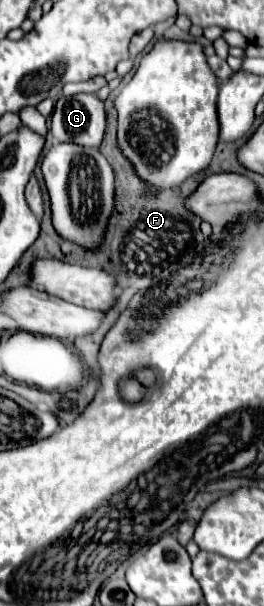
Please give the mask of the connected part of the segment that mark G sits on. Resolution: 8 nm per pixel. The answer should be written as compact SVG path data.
M96 94L60 96L52 112L50 132L56 142L74 142L78 146L98 148L106 130L104 102Z

